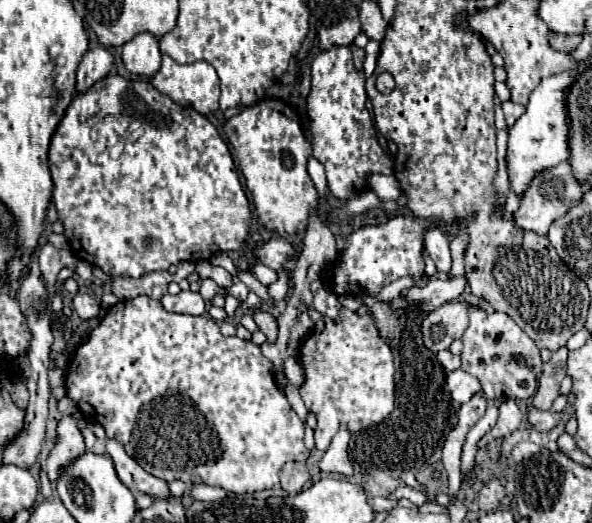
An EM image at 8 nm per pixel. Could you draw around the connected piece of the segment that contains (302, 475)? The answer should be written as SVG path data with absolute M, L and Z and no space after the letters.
M285 463L279 471L279 481L281 487L289 493L295 495L303 489L303 485L309 481L309 471L305 463Z

